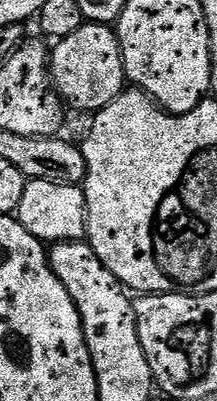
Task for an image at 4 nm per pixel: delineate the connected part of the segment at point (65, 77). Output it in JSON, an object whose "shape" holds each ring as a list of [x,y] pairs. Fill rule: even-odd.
{"shape":[[[84,22],[69,38],[50,49],[51,82],[68,109],[94,114],[109,106],[125,90],[127,71],[119,45],[119,33],[110,24]]]}

